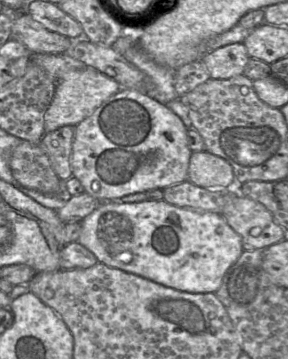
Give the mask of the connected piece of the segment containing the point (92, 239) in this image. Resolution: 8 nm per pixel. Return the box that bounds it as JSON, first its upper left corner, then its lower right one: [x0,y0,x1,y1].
[76,199,244,293]

